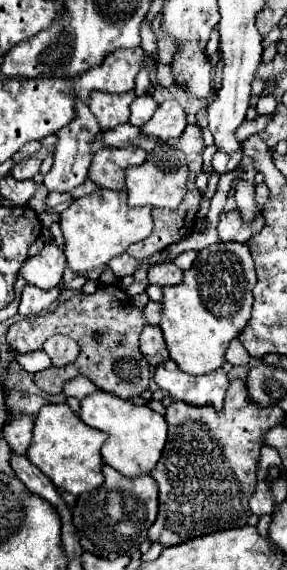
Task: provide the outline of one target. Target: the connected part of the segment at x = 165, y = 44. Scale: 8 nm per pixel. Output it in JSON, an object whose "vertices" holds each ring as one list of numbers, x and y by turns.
{"vertices":[[156,17,154,19,154,25,152,25,152,29,154,29,154,33,156,33,156,37,158,37,158,49,160,49,160,63,164,63,164,65,168,65,168,63,172,63,172,57,174,57,174,53,176,53,176,49,178,49,178,45,172,41,172,39,168,39,164,33,162,33,162,29,160,29,160,17]]}

